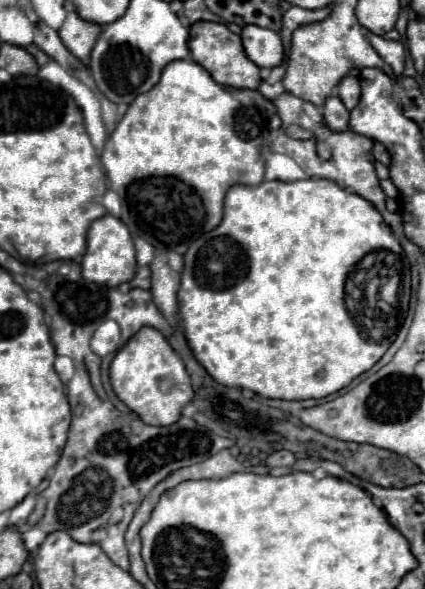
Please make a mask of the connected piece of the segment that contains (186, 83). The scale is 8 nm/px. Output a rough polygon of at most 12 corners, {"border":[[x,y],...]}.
{"border":[[171,61],[101,163],[185,253],[259,185],[275,105]]}

